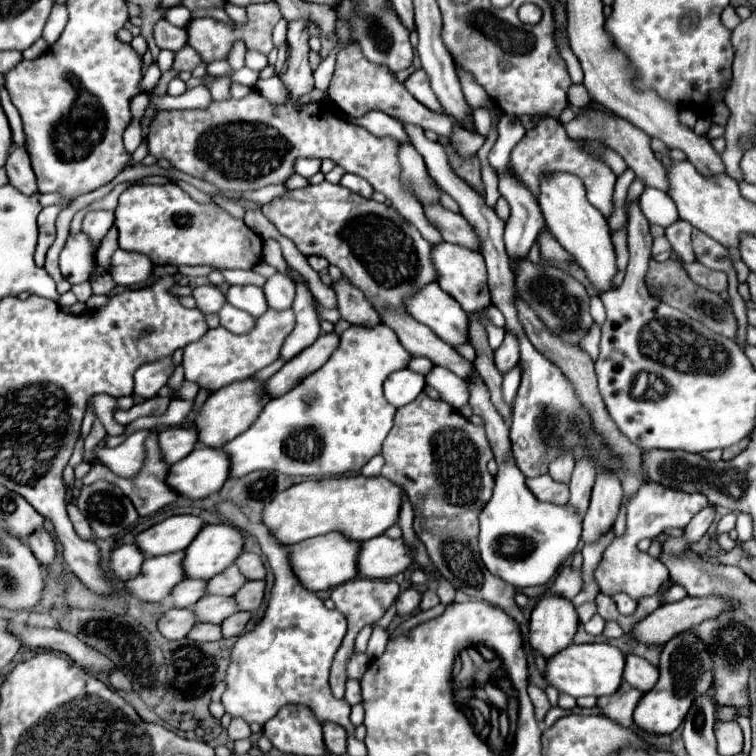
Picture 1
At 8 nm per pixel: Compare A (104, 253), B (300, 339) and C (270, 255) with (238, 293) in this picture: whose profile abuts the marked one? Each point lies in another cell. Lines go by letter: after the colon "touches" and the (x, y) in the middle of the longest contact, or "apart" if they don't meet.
A: apart
B: apart
C: apart

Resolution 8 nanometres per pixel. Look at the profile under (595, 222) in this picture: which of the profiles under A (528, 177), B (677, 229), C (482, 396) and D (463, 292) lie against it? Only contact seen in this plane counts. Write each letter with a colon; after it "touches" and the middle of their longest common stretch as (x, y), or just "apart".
A: touches (582, 183)
B: apart
C: apart
D: apart

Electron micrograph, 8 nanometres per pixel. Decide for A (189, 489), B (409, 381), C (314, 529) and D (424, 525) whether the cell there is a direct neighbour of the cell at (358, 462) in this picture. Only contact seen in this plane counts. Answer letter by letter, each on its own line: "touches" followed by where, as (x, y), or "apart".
A: touches (229, 461)
B: touches (383, 387)
C: touches (330, 476)
D: touches (388, 432)

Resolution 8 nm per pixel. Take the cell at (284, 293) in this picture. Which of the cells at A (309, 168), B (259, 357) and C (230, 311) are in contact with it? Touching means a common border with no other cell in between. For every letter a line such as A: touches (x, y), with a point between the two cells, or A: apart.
A: apart
B: touches (279, 311)
C: apart

